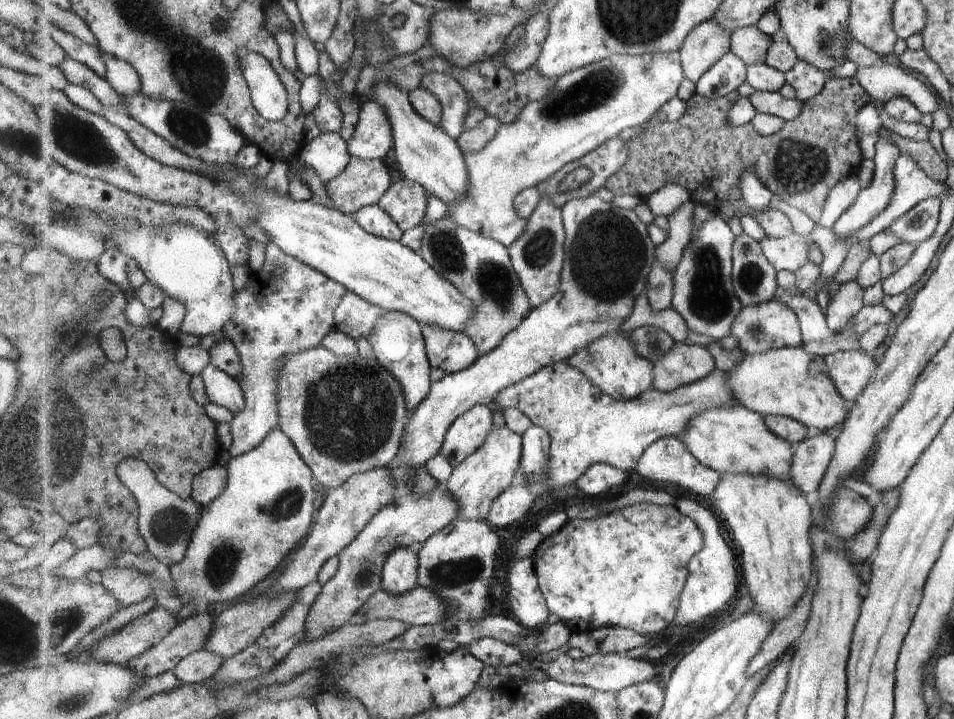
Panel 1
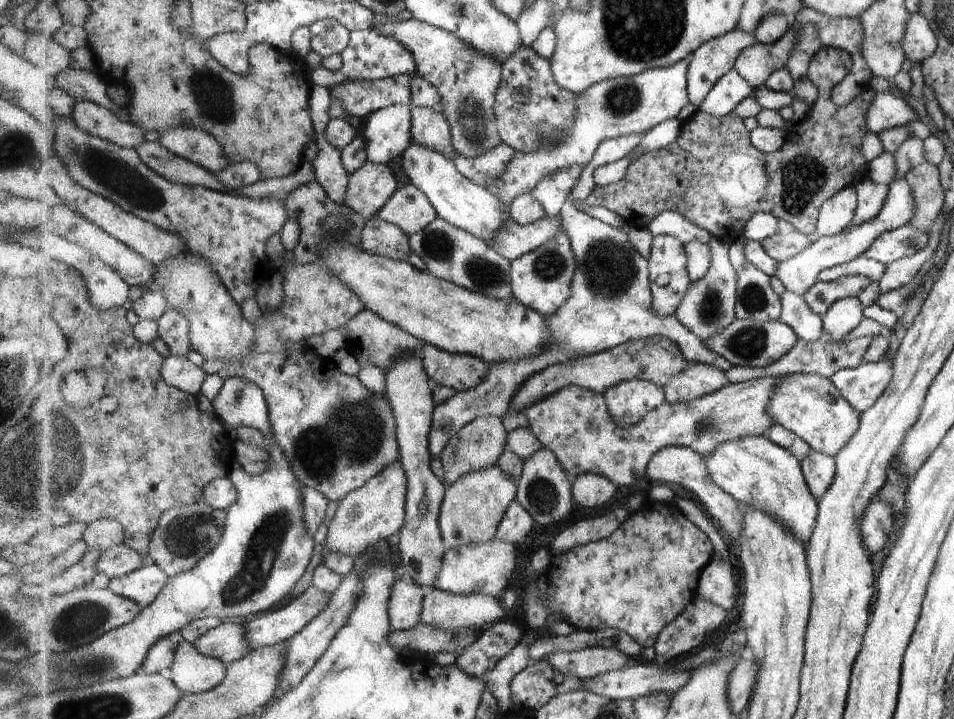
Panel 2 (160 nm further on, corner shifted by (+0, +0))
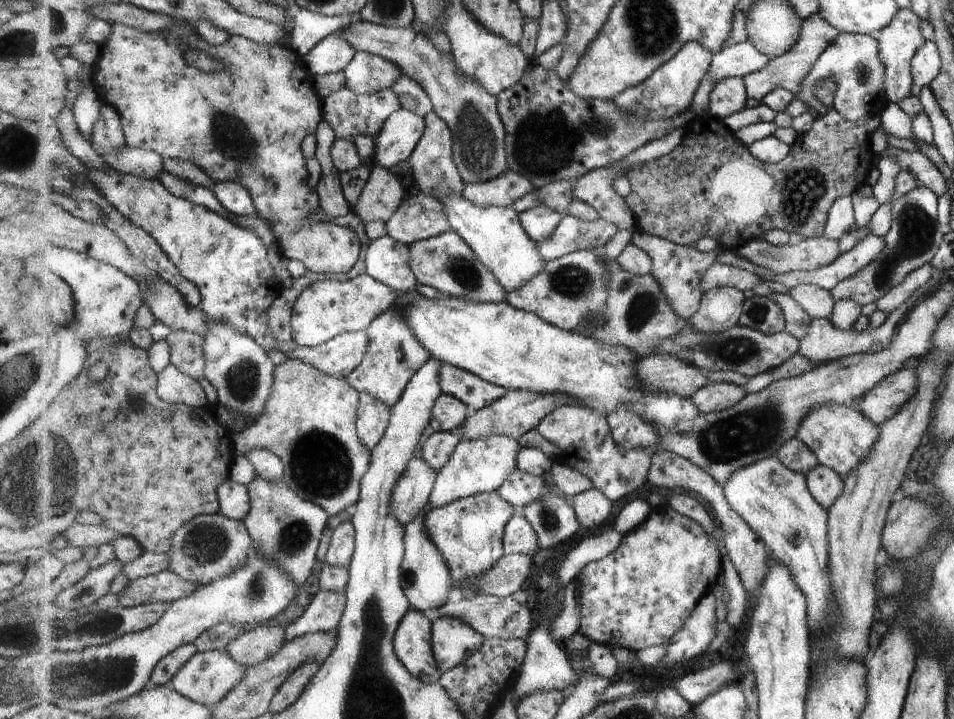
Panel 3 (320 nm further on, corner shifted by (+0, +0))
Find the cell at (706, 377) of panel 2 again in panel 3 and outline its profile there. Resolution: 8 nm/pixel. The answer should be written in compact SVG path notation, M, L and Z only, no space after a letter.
M711 382L697 394L691 396L691 402L698 407L700 412L709 414L717 410L727 410L743 400L748 392L733 382Z

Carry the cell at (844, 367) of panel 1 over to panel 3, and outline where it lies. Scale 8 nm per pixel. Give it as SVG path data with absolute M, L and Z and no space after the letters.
M907 361L900 371L888 374L857 402L857 410L877 427L889 420L916 391L917 362Z

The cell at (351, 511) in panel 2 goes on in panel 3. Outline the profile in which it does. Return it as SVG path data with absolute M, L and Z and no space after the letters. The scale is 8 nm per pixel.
M422 456L411 460L391 494L391 510L401 526L414 522L421 514L430 502L437 481L437 472Z

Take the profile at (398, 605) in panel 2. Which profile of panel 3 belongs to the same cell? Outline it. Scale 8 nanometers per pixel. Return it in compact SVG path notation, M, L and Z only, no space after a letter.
M409 610L394 636L394 645L409 672L424 683L436 683L443 676L432 649L433 617Z

